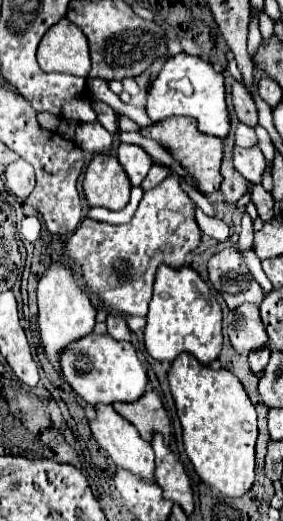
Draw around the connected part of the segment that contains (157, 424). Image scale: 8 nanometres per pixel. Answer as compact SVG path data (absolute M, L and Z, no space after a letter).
M147 390L141 400L135 400L135 404L113 404L113 408L125 420L129 420L147 442L151 442L153 432L161 432L165 438L171 434L169 416L161 404L159 394L153 390Z

